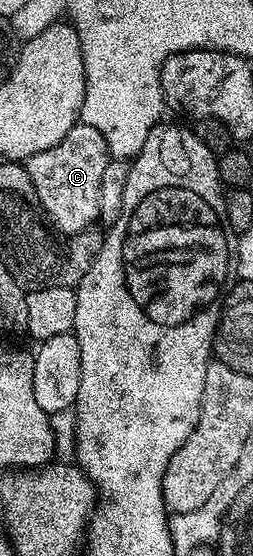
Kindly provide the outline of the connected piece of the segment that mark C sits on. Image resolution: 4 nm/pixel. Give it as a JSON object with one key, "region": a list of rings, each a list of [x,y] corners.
{"region":[[[82,121],[69,129],[69,133],[65,133],[65,137],[53,145],[53,149],[45,149],[26,160],[25,166],[35,186],[38,206],[47,210],[60,236],[82,235],[95,218],[100,218],[99,194],[108,162],[105,137],[101,137],[97,129]]]}

